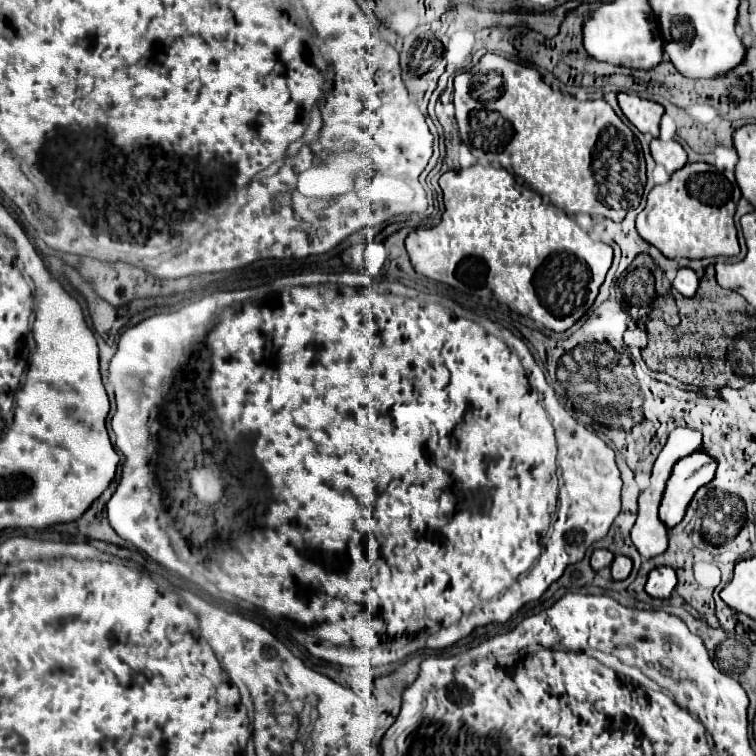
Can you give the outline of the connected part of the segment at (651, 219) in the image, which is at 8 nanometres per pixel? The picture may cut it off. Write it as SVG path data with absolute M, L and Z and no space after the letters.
M687 163L663 185L655 185L647 207L637 215L637 233L669 259L705 259L739 255L737 229L733 223L741 191L731 171L719 171L709 163Z

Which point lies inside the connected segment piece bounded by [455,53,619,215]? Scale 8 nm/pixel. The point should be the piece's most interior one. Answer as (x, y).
(507, 115)

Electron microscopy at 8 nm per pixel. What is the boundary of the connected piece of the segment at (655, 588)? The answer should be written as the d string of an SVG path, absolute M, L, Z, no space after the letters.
M657 567L649 573L645 591L657 599L669 599L677 585L677 575L671 567Z

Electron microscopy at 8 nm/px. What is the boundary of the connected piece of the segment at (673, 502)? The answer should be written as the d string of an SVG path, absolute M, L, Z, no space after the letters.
M695 451L675 463L659 507L659 519L665 523L667 529L673 529L683 519L685 509L693 499L695 491L709 483L713 477L715 461L703 451Z

